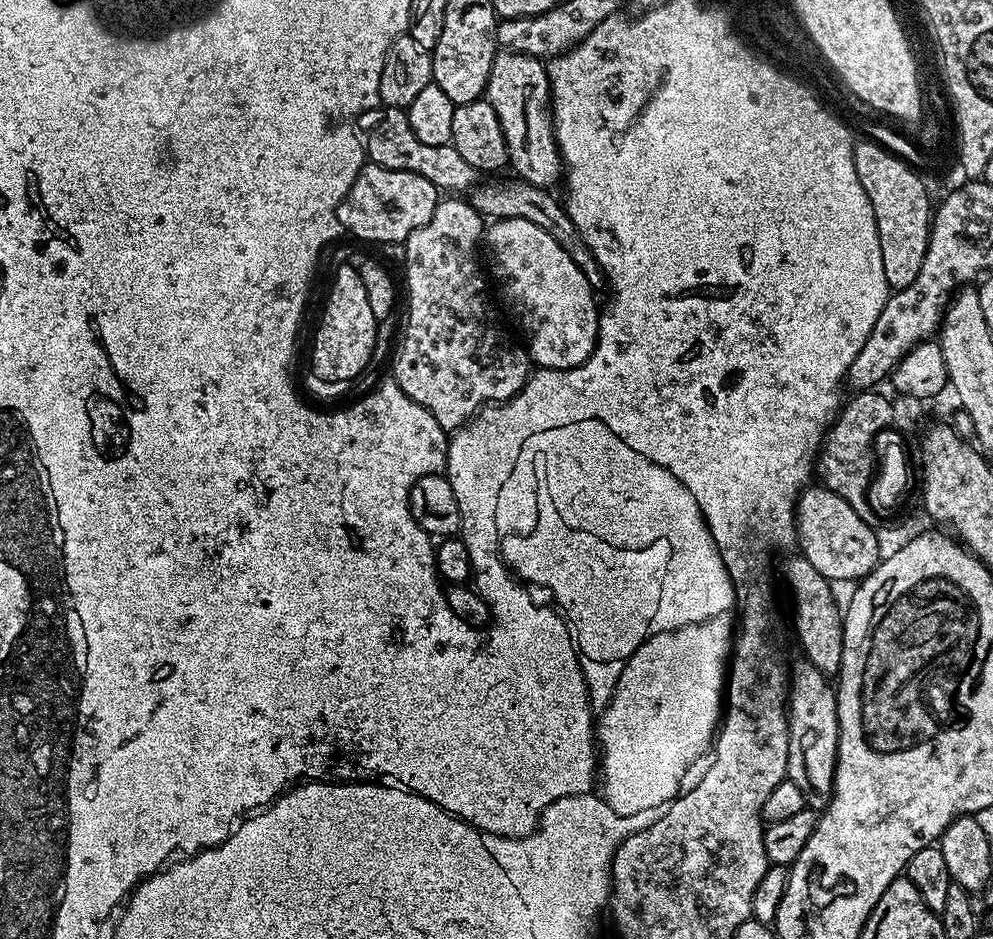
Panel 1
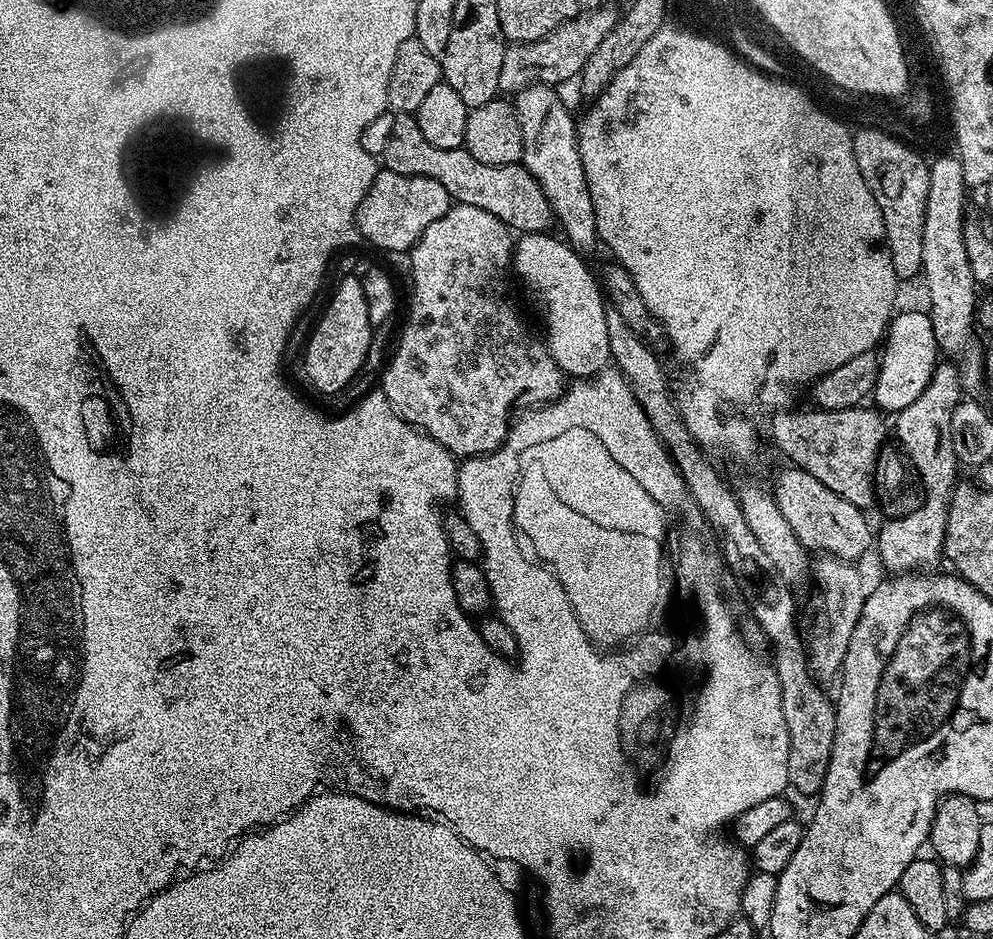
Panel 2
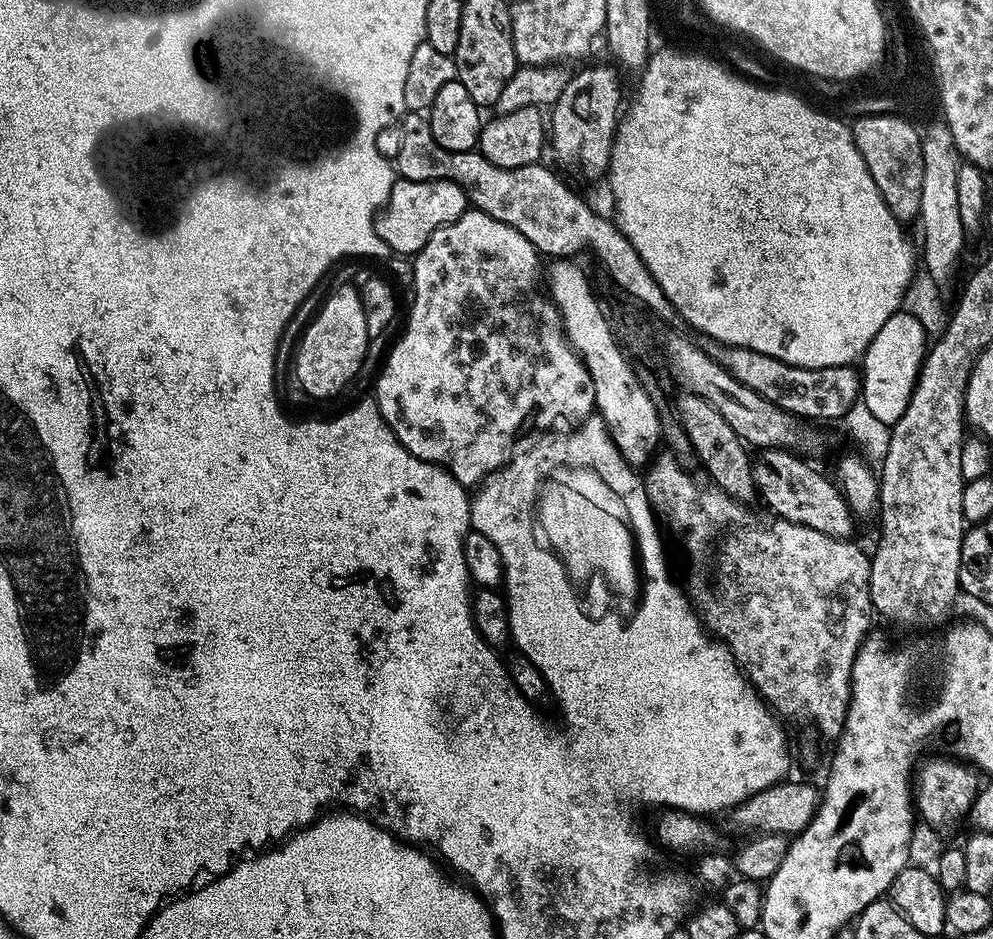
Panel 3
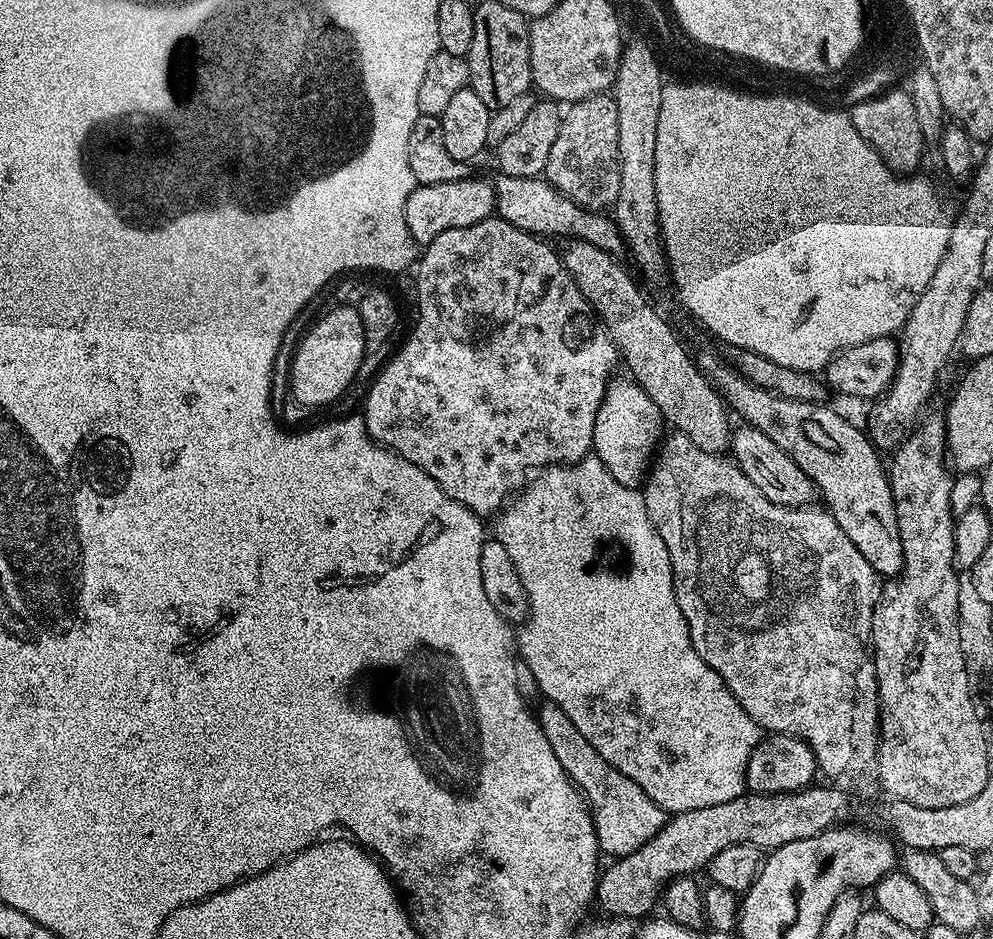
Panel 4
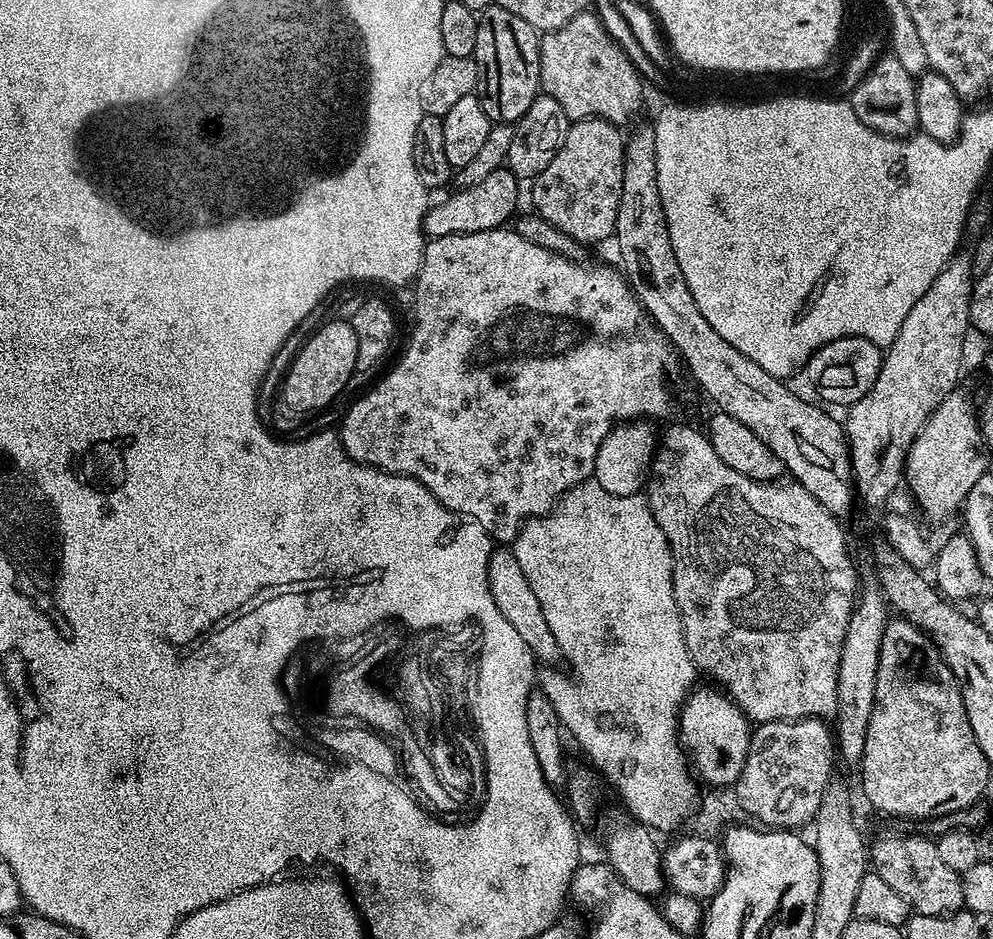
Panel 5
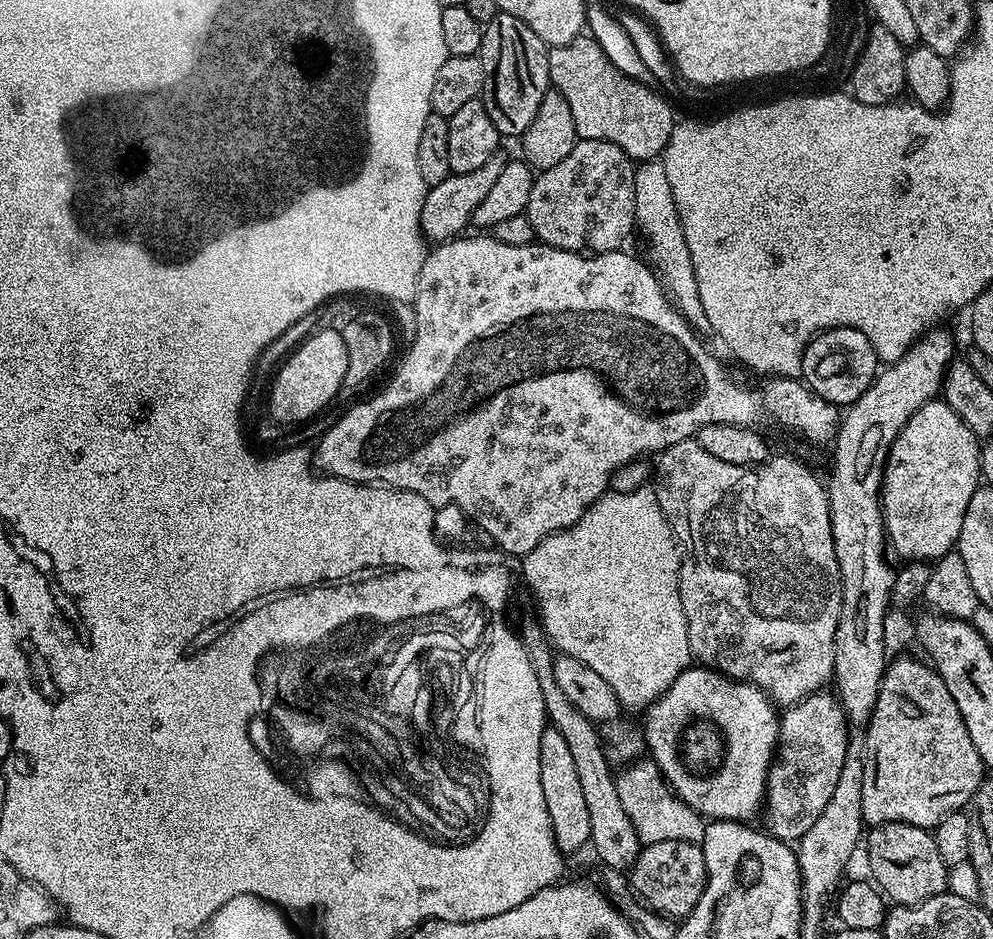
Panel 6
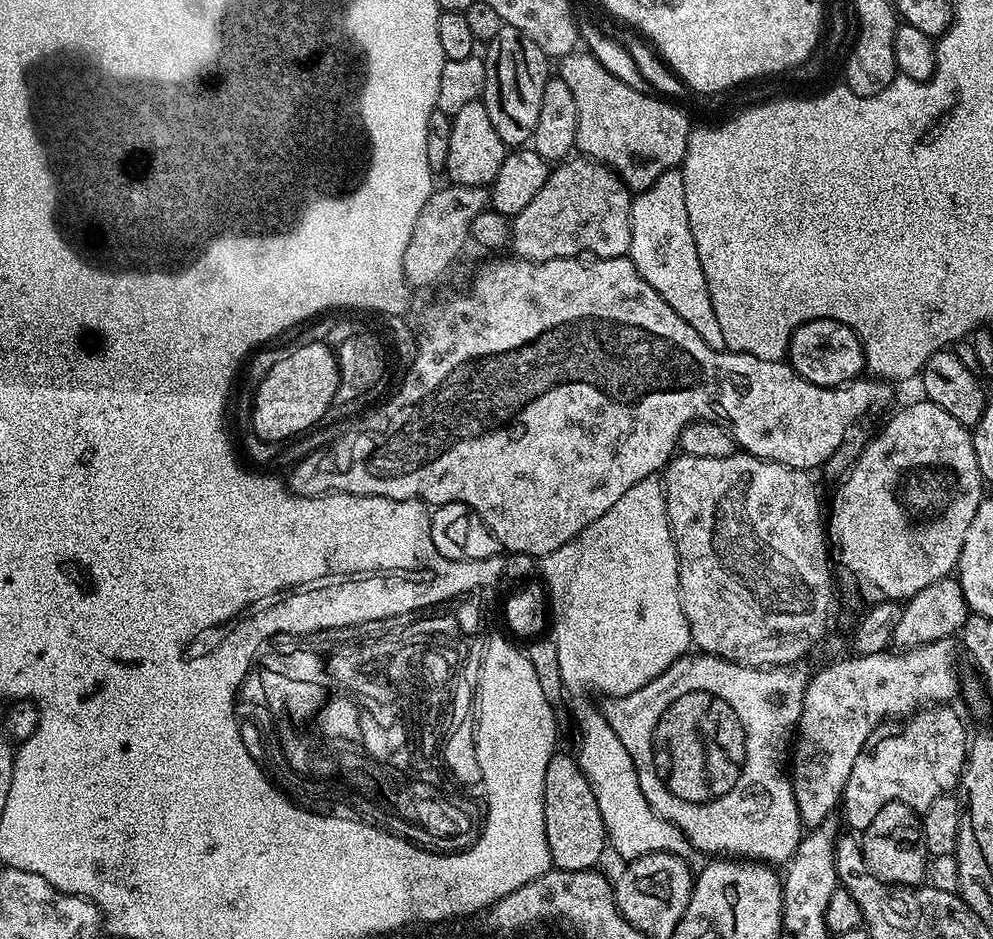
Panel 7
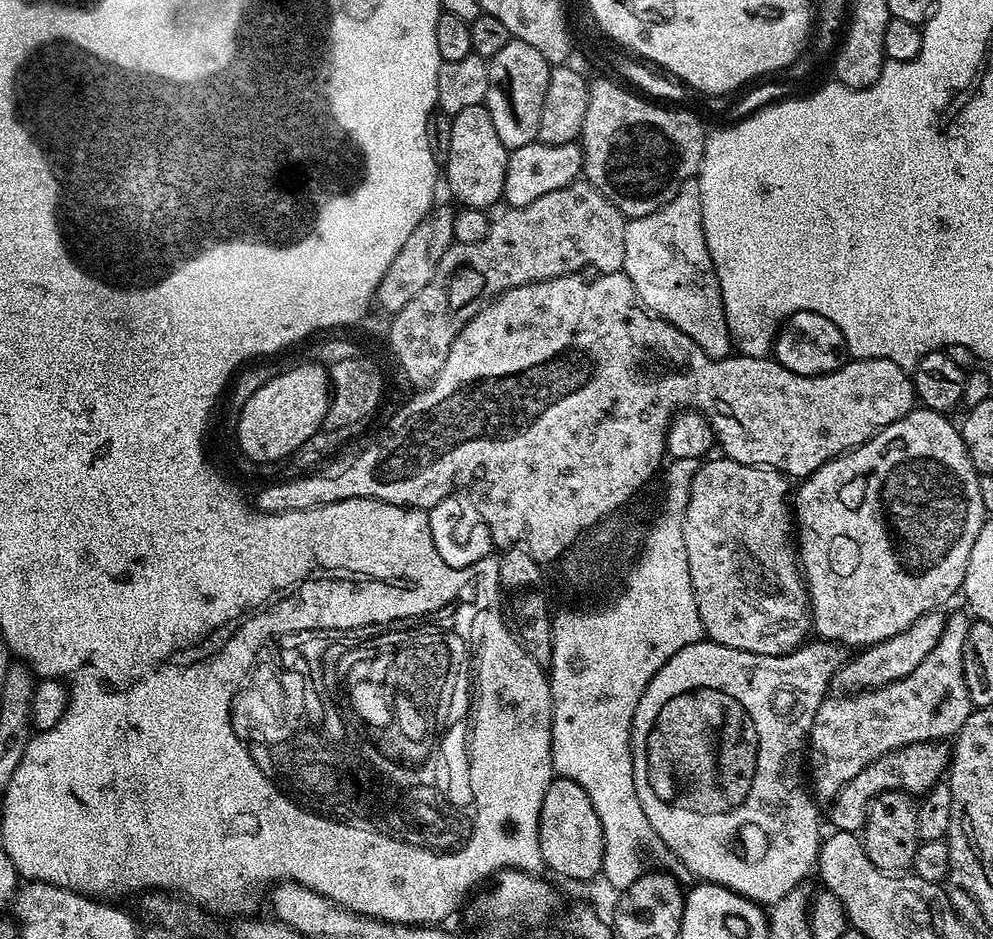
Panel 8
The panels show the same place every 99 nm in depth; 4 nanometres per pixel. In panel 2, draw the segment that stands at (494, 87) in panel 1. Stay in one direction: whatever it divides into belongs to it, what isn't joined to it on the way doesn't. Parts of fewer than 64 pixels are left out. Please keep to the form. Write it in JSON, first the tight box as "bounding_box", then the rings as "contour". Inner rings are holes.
{"bounding_box":[515,84,598,258],"contour":[[[531,84],[515,93],[518,126],[522,126],[522,163],[530,174],[534,174],[538,186],[542,186],[542,194],[546,194],[550,202],[553,217],[564,227],[567,243],[579,256],[588,258],[598,248],[594,202],[590,198],[586,170],[582,170],[577,121],[574,116],[572,120],[563,98],[556,92],[559,91],[551,84]]]}

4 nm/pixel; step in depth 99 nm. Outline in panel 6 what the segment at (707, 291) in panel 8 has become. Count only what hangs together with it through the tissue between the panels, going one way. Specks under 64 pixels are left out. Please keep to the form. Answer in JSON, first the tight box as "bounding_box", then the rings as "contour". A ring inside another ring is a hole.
{"bounding_box":[634,159,711,333],"contour":[[[659,159],[645,160],[636,164],[634,202],[636,203],[636,228],[639,235],[641,232],[645,242],[648,243],[647,259],[658,273],[658,279],[672,304],[697,333],[711,333],[710,318],[706,318],[702,298],[698,298],[698,278],[694,278],[694,264],[690,262],[690,250],[686,247],[686,236],[682,234],[678,208],[674,206],[674,194],[670,194],[666,166]]]}

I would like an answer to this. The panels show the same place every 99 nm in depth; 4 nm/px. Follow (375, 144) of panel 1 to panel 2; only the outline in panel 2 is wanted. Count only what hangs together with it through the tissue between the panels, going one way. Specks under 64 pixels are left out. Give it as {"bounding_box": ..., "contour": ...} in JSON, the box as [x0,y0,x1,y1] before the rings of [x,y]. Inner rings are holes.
{"bounding_box":[382,112,554,233],"contour":[[[398,112],[391,118],[392,125],[384,140],[384,160],[382,156],[382,164],[387,171],[434,178],[434,182],[442,182],[442,186],[446,186],[446,194],[450,194],[455,203],[478,206],[478,210],[494,214],[494,218],[517,233],[548,232],[551,229],[554,217],[550,202],[546,194],[542,194],[542,186],[538,186],[534,174],[530,174],[523,163],[490,166],[486,162],[478,162],[478,158],[471,156],[463,147],[442,150],[426,142],[422,130],[418,130],[418,122],[413,113]]]}

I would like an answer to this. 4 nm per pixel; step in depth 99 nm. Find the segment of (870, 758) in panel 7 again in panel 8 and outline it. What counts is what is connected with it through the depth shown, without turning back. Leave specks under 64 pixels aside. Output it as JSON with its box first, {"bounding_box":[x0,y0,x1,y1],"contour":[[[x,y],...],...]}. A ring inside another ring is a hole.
{"bounding_box":[832,740,950,833],"contour":[[[927,740],[921,744],[907,744],[895,748],[870,762],[846,786],[832,797],[832,825],[837,832],[859,833],[865,827],[868,818],[868,809],[876,797],[884,792],[906,792],[909,794],[923,794],[929,792],[935,784],[941,783],[942,777],[947,773],[950,763],[950,748],[947,743]]]}

